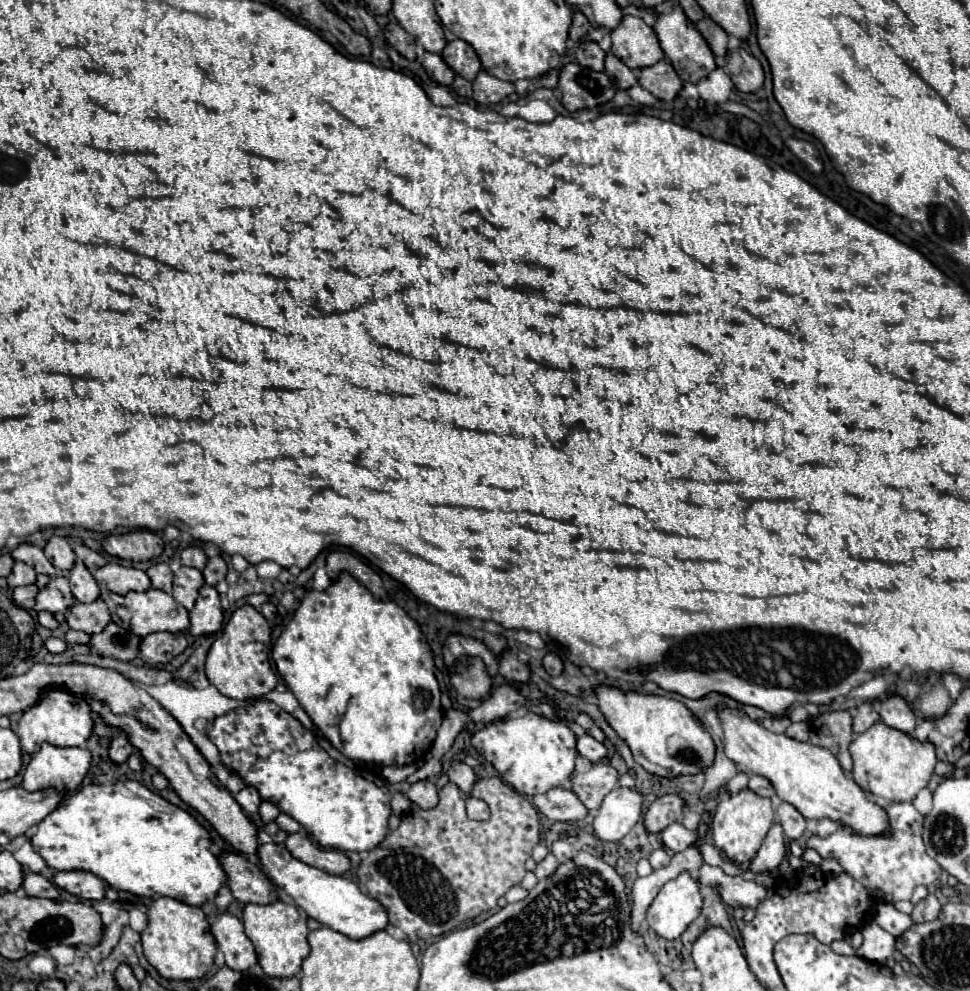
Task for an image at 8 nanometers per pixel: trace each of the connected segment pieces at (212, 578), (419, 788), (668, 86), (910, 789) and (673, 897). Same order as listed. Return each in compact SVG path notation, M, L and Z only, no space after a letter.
M216 556L216 558L208 558L208 564L206 568L202 570L204 574L204 582L210 584L210 586L216 586L216 582L220 582L224 576L226 576L226 562Z
M420 780L416 784L410 786L408 794L406 794L414 804L418 804L422 810L432 810L438 804L438 792L434 782L430 780Z
M660 60L650 68L642 68L638 82L644 90L654 94L658 100L674 100L682 88L682 80L670 62Z
M882 722L858 734L850 744L850 754L854 760L854 782L866 792L886 798L890 802L912 802L914 796L932 778L934 766L938 762L932 744L918 742L912 736L898 732Z
M682 872L676 880L670 880L662 886L654 902L650 904L646 918L650 930L664 938L676 940L682 932L698 918L702 910L702 896L698 880L688 872Z

